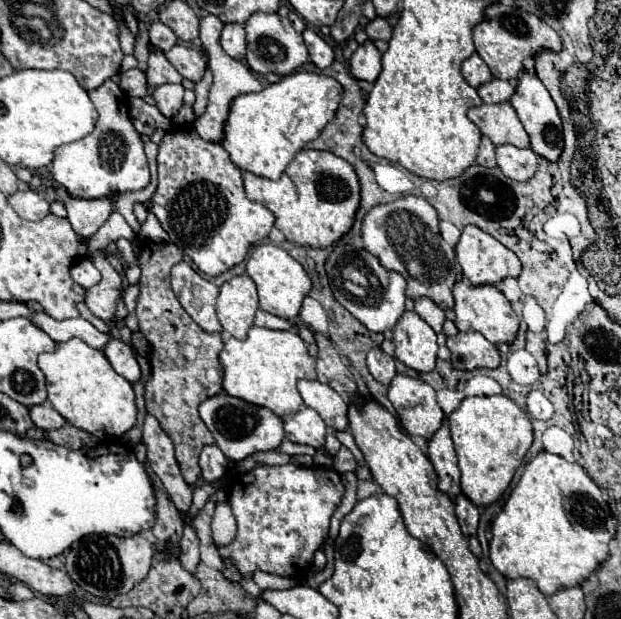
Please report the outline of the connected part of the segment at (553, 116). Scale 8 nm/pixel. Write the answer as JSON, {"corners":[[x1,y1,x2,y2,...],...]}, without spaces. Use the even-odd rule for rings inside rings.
{"corners":[[524,72,518,80,518,86,516,86,516,92,512,96,512,106,524,126,524,130,528,132,530,136,530,148,550,160,550,162,558,162,560,160,560,154,562,154,562,148,564,148,564,138,562,138,562,122,560,122,560,116,558,116,558,110,556,110,556,104,552,100,552,96,548,94,548,90,544,88,544,84,538,80,536,74,528,74]]}

